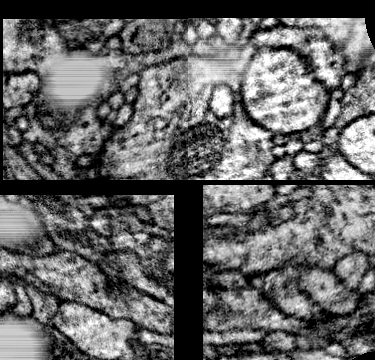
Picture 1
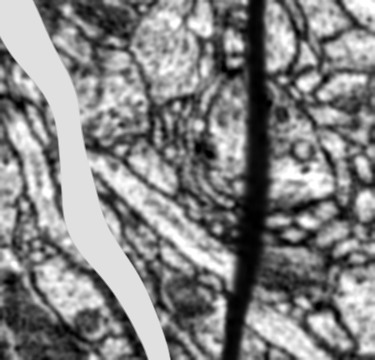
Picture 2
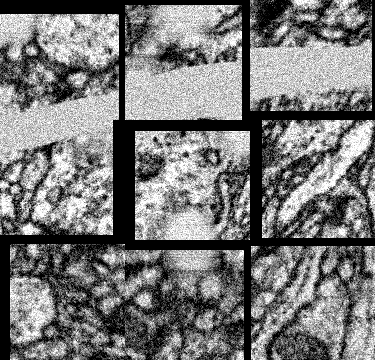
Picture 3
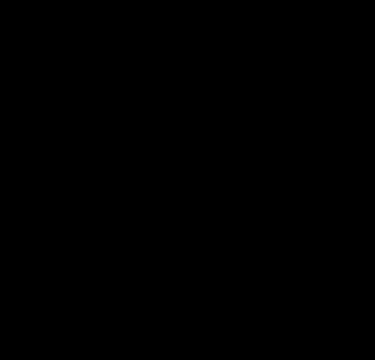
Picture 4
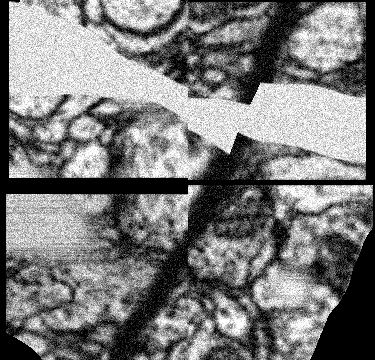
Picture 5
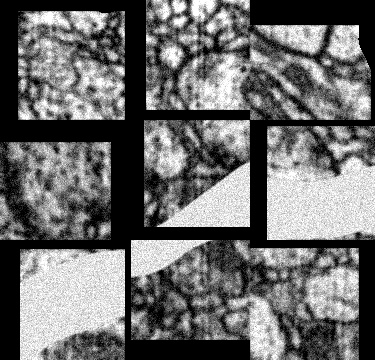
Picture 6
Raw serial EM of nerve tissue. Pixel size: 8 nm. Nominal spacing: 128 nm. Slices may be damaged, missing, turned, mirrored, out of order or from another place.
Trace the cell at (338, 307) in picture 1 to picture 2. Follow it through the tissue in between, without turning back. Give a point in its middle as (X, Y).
(72, 43)

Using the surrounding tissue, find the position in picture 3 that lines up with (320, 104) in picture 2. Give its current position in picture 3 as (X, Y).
(28, 99)

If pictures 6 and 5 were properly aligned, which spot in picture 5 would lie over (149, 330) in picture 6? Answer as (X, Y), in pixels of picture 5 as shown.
(250, 325)

